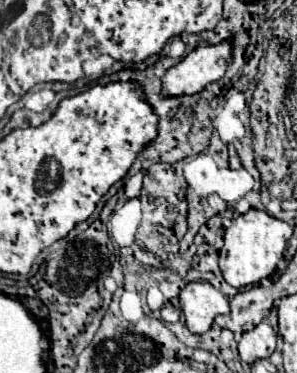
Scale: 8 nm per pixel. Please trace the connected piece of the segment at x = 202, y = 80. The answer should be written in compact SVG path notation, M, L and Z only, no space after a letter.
M221 42L217 46L197 46L163 76L163 98L179 98L201 92L207 84L225 74L229 62L229 42Z

